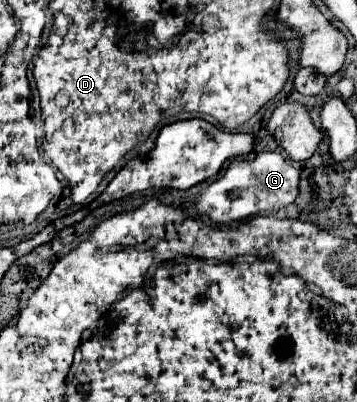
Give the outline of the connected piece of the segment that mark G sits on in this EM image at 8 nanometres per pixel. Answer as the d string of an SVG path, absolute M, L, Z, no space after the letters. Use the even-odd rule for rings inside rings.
M262 152L254 160L234 160L224 178L210 184L196 200L196 214L208 216L216 224L232 224L242 218L280 210L292 204L298 196L300 170L282 158L278 152Z

